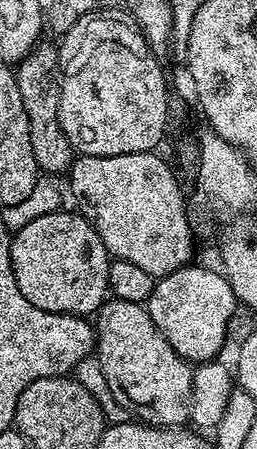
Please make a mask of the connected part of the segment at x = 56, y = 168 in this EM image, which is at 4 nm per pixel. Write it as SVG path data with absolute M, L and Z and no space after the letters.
M39 44L27 58L23 58L16 66L16 77L20 96L24 100L24 112L28 116L28 140L32 140L32 156L36 156L36 164L43 175L62 174L69 171L74 163L76 151L64 136L64 128L60 128L60 71L58 69L57 45Z

